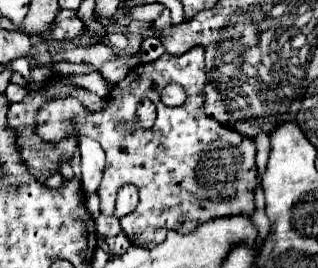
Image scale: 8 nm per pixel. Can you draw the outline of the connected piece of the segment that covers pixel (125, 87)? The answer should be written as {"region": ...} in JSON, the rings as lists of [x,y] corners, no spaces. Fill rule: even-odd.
{"region":[[[192,47],[184,55],[168,55],[164,53],[160,59],[152,63],[140,63],[130,73],[114,85],[110,97],[106,99],[106,109],[102,111],[88,111],[76,97],[56,97],[54,101],[44,101],[42,107],[38,109],[36,115],[36,133],[48,143],[62,141],[64,139],[64,123],[66,117],[76,119],[76,129],[98,141],[106,153],[106,167],[104,167],[104,177],[98,187],[100,195],[100,211],[104,213],[104,205],[114,205],[116,203],[116,193],[124,185],[134,185],[140,195],[138,207],[128,213],[126,217],[120,219],[124,233],[134,245],[140,247],[152,247],[160,245],[166,239],[166,233],[170,229],[180,231],[180,233],[190,233],[202,223],[216,219],[216,217],[232,217],[232,215],[244,215],[250,217],[254,213],[254,187],[256,187],[256,145],[252,139],[242,137],[238,133],[232,133],[230,129],[224,129],[224,125],[216,125],[210,117],[204,115],[202,111],[202,101],[204,101],[204,81],[206,81],[206,65],[204,65],[204,49]],[[178,83],[186,89],[186,103],[180,107],[168,107],[160,101],[160,93],[166,85]],[[146,97],[152,99],[152,103],[158,109],[158,117],[154,127],[150,129],[136,129],[132,133],[124,133],[120,127],[126,125],[126,121],[134,121],[136,115],[136,105],[138,101]]]}

